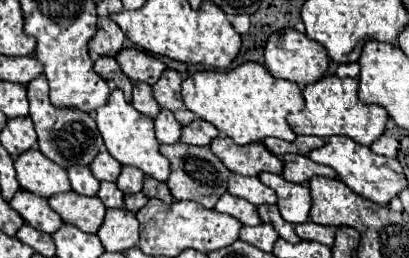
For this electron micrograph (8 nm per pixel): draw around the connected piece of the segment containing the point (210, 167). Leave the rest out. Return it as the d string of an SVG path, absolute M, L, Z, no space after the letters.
M175 142L171 146L161 144L159 152L171 162L171 176L167 180L167 186L175 200L195 200L205 208L213 208L219 196L227 192L227 180L231 176L231 170L225 168L209 148Z

